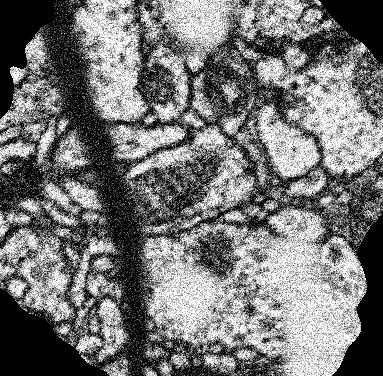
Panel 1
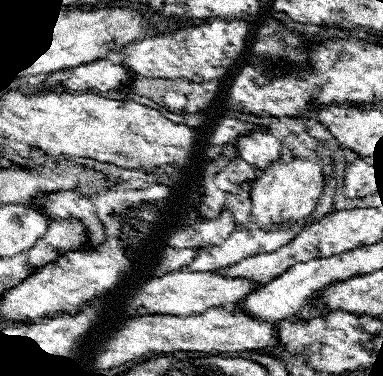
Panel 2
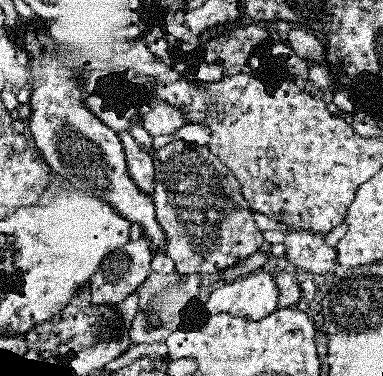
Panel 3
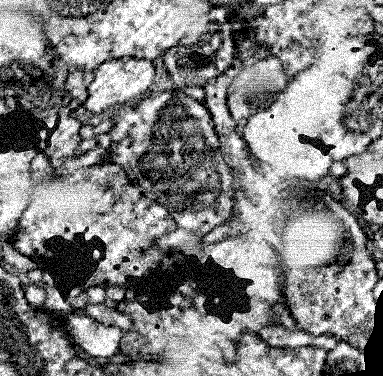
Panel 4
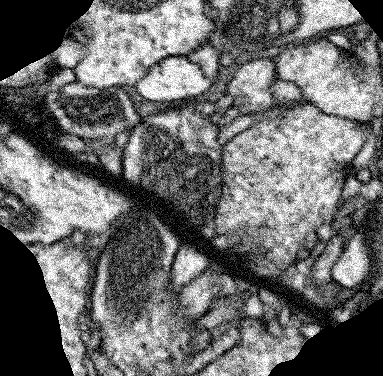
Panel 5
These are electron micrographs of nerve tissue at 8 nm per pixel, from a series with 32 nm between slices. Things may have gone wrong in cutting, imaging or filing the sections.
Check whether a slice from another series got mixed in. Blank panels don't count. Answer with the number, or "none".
2

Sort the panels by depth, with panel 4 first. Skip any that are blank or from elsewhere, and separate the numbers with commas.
4, 5, 3, 1

